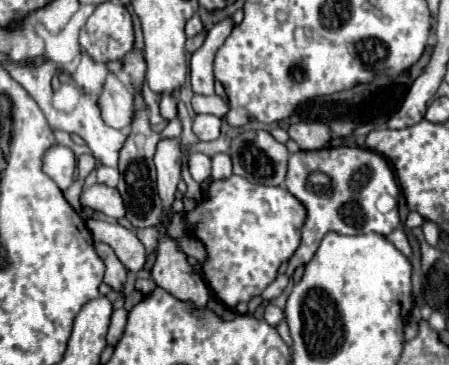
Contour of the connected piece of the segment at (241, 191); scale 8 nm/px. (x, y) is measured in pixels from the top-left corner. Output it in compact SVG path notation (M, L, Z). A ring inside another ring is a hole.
M232 175L230 179L212 181L204 199L192 211L186 213L186 223L190 232L194 233L194 237L206 249L206 261L202 263L204 279L210 285L212 293L230 309L234 309L240 301L248 303L276 279L280 265L286 263L300 245L300 227L304 219L306 209L284 187L254 185L238 175Z

